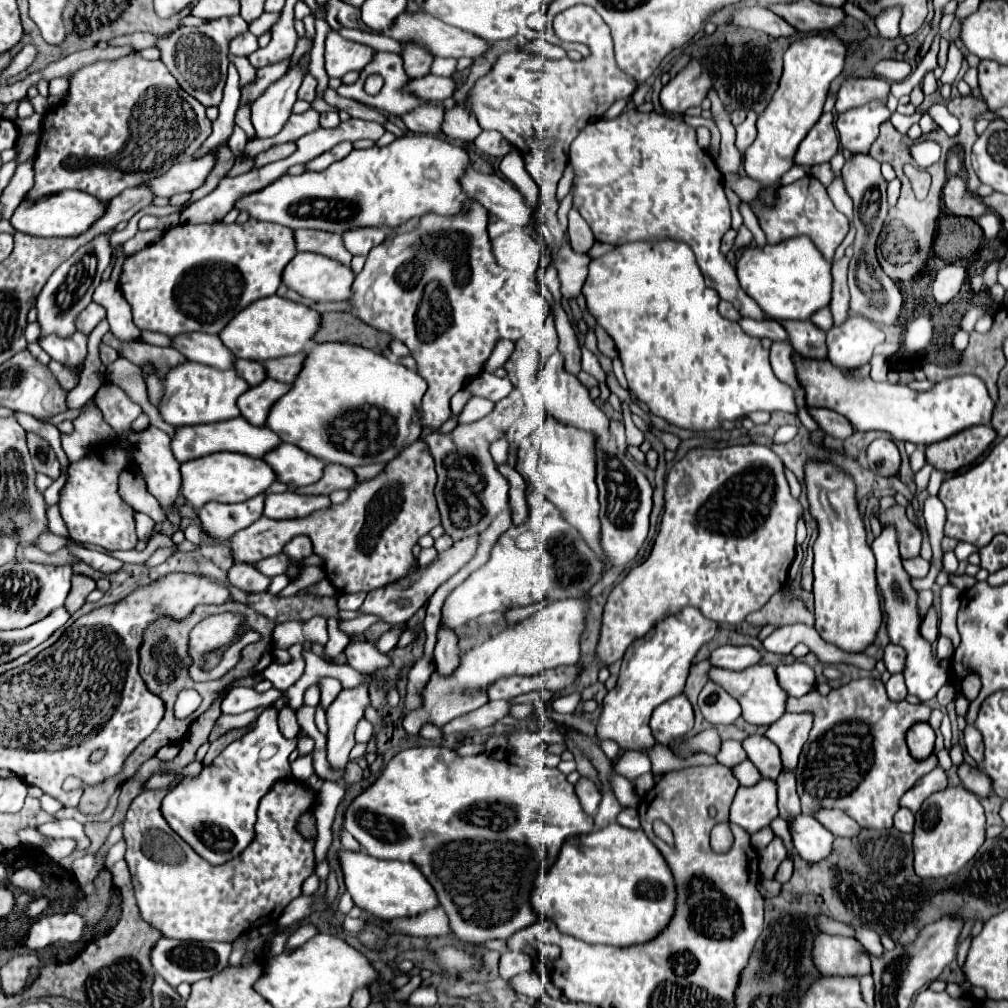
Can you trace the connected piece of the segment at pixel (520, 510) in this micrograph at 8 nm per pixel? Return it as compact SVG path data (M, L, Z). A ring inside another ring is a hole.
M506 463L498 467L502 471L502 475L510 481L510 509L512 509L512 521L514 525L520 525L528 519L528 503L526 503L526 481L522 479L522 475L508 467Z

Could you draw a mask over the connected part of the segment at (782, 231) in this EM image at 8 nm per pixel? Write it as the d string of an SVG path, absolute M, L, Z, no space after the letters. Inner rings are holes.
M806 175L806 177L794 181L786 187L780 187L778 195L780 197L778 197L778 203L774 207L762 207L758 201L752 201L752 211L758 215L760 227L766 233L768 243L778 245L786 239L806 235L814 241L814 245L820 249L820 253L828 261L832 261L832 255L834 255L836 247L844 241L844 237L850 231L850 221L844 213L836 211L836 207L832 205L824 185L816 177Z

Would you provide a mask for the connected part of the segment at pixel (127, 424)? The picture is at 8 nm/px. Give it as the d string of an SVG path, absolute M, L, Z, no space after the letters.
M102 385L96 393L96 405L100 407L106 423L114 427L118 435L130 435L134 419L142 413L140 405L134 403L120 387L116 385Z

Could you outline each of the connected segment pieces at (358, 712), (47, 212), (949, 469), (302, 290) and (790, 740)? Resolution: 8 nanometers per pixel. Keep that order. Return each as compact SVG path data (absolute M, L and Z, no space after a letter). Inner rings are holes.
M366 683L354 689L342 689L340 695L332 701L326 709L326 723L328 723L328 761L332 767L342 769L346 767L348 753L354 747L354 731L358 721L364 717L366 709L370 707L368 687Z
M60 191L54 195L48 195L40 201L32 203L20 203L20 207L14 211L10 223L16 231L34 235L34 237L74 237L84 235L96 219L100 219L106 213L108 203L102 203L94 195L86 195L84 191Z
M978 425L978 427L970 427L966 431L962 431L960 435L952 435L950 439L944 439L942 443L932 443L930 447L926 447L926 459L932 467L936 467L938 471L944 473L956 473L960 469L964 469L966 465L972 465L978 457L982 457L982 453L992 445L992 441L996 439L996 431L990 425Z
M296 253L296 257L286 265L284 269L284 281L296 289L298 295L314 301L314 303L322 303L322 301L348 301L354 297L352 291L352 283L354 283L354 273L350 269L350 265L338 263L326 255L318 255L318 253Z
M784 715L766 729L764 737L774 741L782 753L784 771L788 773L796 771L798 755L808 739L810 729L812 729L812 715Z

